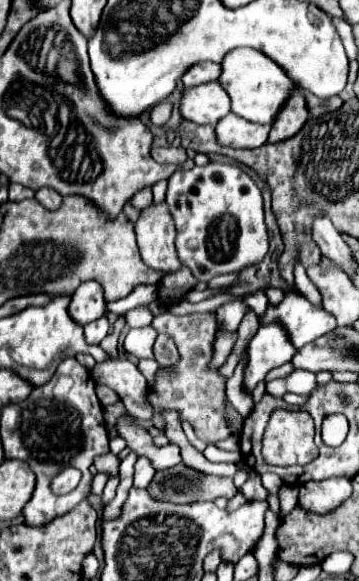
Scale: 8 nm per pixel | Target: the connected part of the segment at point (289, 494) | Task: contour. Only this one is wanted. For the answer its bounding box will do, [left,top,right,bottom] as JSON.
[279,484,298,519]

